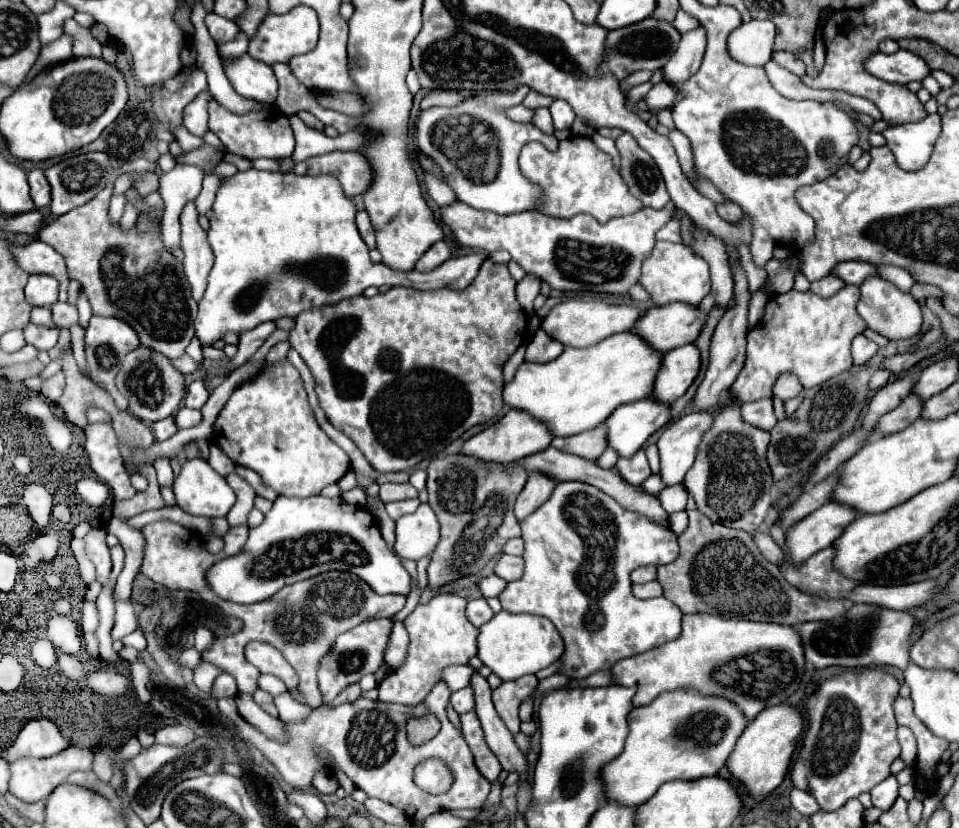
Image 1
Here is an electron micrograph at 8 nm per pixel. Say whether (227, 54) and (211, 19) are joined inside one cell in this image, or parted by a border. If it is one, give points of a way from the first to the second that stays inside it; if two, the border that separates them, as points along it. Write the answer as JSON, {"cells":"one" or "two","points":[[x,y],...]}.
{"cells":"two","points":[[218,45],[235,40],[240,35],[241,31]]}

